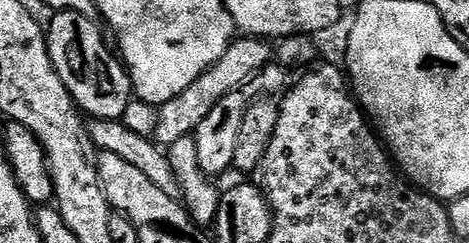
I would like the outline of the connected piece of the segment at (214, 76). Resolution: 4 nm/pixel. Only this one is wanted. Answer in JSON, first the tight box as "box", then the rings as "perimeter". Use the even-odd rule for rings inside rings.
{"box":[152,37,273,148],"perimeter":[[[238,37],[225,55],[203,76],[199,76],[199,80],[195,80],[195,84],[187,84],[179,96],[163,103],[157,110],[157,127],[152,135],[157,146],[167,148],[175,144],[175,140],[183,140],[183,136],[194,134],[197,125],[210,114],[215,104],[219,104],[219,100],[223,100],[223,96],[231,96],[231,92],[248,86],[249,81],[260,74],[264,66],[270,65],[272,58],[269,57],[273,50],[269,46],[272,45],[264,38]]]}

